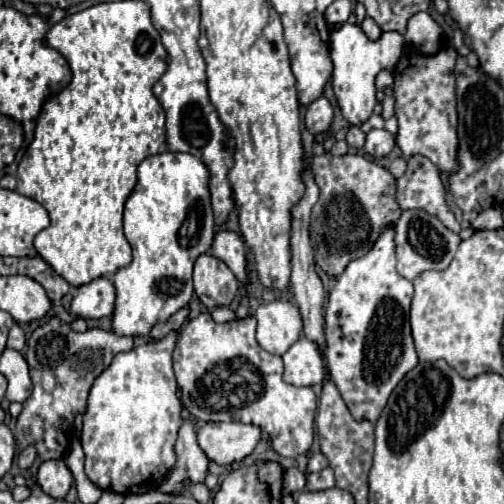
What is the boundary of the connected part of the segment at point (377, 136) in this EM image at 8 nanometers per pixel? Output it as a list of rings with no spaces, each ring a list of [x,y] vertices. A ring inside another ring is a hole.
[[[371,129],[365,137],[365,153],[373,159],[387,157],[395,147],[395,137],[387,129]]]

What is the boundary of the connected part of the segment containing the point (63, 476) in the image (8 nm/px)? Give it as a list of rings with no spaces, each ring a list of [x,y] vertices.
[[[43,461],[37,471],[39,487],[53,499],[65,499],[73,485],[73,475],[63,461]]]

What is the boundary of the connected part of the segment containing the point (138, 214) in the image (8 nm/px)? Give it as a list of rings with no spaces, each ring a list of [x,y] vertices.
[[[159,153],[147,157],[139,165],[137,185],[125,203],[125,237],[133,249],[133,261],[125,269],[113,275],[117,289],[113,327],[117,335],[147,335],[155,323],[167,321],[175,311],[183,309],[191,299],[193,287],[193,265],[201,253],[211,249],[215,237],[211,191],[207,189],[209,173],[203,161],[191,157],[189,153]]]

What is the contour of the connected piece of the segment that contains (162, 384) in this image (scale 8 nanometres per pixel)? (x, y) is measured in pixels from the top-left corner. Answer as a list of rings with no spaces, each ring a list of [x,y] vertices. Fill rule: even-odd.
[[[171,331],[167,337],[159,341],[149,341],[147,345],[135,347],[127,353],[117,353],[111,365],[95,379],[87,411],[83,415],[83,431],[81,431],[81,445],[85,451],[85,473],[87,477],[101,489],[109,489],[121,495],[131,493],[147,493],[157,489],[171,467],[175,465],[175,451],[173,445],[177,441],[179,425],[183,425],[183,403],[177,397],[177,383],[173,373],[173,347],[177,341],[177,331]]]

